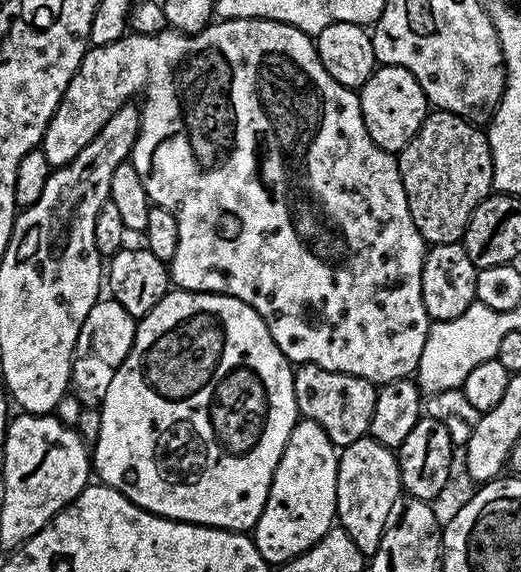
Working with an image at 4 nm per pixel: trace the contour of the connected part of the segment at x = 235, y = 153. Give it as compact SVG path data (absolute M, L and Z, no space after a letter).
M226 19L224 21L214 21L194 35L182 35L179 31L166 29L159 32L158 35L134 35L129 33L111 45L103 45L102 47L90 46L86 50L83 61L75 73L75 77L71 77L71 81L67 85L67 89L63 93L63 97L59 101L59 105L55 109L55 113L45 130L45 135L41 138L39 144L39 150L47 157L50 168L66 167L97 136L99 129L103 129L103 125L107 125L109 118L120 107L124 107L126 103L130 102L134 98L133 94L136 91L141 91L144 87L145 103L142 102L140 104L141 128L133 146L131 162L143 181L143 189L147 189L147 197L150 204L155 207L167 209L173 214L175 221L179 225L179 245L175 249L175 257L168 264L172 282L183 291L210 291L212 295L230 295L247 305L251 305L251 309L255 309L255 313L259 313L259 317L263 317L263 321L267 325L267 329L271 333L275 345L279 345L279 349L288 357L290 364L314 363L323 369L331 369L339 373L363 377L367 381L374 383L374 385L390 383L396 379L410 378L416 372L417 364L420 361L420 354L423 353L424 342L427 341L431 324L427 309L423 309L423 285L421 284L421 274L423 273L423 261L425 260L427 244L422 239L419 229L415 229L415 221L411 221L411 209L407 209L407 193L403 193L403 181L399 177L399 169L397 168L397 155L384 151L382 147L375 145L375 141L371 141L371 133L367 133L367 125L363 121L360 94L356 90L339 85L339 81L335 81L331 77L331 73L327 73L327 69L323 69L323 61L317 55L314 40L310 36L303 34L297 27L292 27L279 21L271 21L270 19Z

